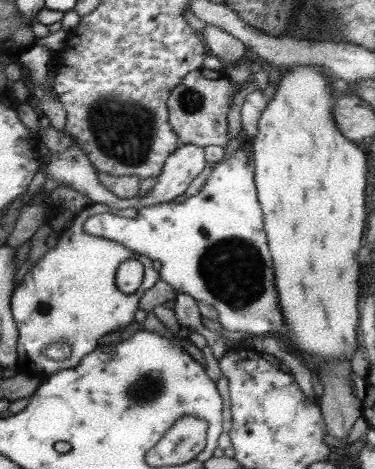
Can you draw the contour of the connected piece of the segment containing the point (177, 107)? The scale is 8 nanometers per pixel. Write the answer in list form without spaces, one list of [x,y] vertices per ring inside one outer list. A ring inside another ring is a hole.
[[[203,65],[187,73],[169,95],[167,106],[169,122],[174,132],[184,144],[205,148],[210,145],[226,147],[228,144],[227,115],[232,97],[238,93],[240,85],[223,72],[206,69]]]

